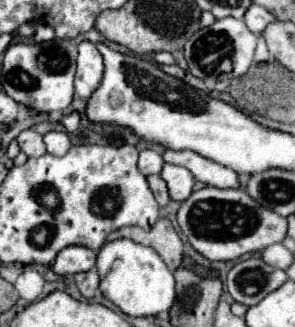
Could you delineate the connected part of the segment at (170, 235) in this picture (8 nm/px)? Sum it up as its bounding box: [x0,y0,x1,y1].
[107,219,183,271]

